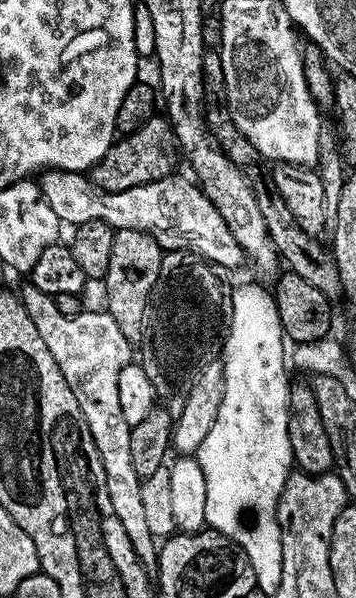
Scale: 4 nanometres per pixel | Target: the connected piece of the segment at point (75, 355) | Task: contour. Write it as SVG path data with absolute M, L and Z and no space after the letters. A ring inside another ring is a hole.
M31 283L19 290L18 296L24 303L25 311L34 319L34 327L38 327L38 335L42 335L42 343L50 347L50 355L54 355L54 363L58 363L63 378L70 386L70 391L82 408L83 418L90 428L91 438L98 448L102 459L102 471L106 474L106 492L110 495L110 504L114 506L114 515L118 515L118 523L126 530L126 535L143 563L144 568L152 571L158 565L158 541L152 536L150 526L146 523L146 510L142 504L141 477L134 469L130 456L131 425L123 418L122 403L119 402L118 375L122 367L133 364L133 342L122 335L122 327L114 323L107 311L91 313L85 311L74 315L62 315L58 311L55 297L38 291Z

